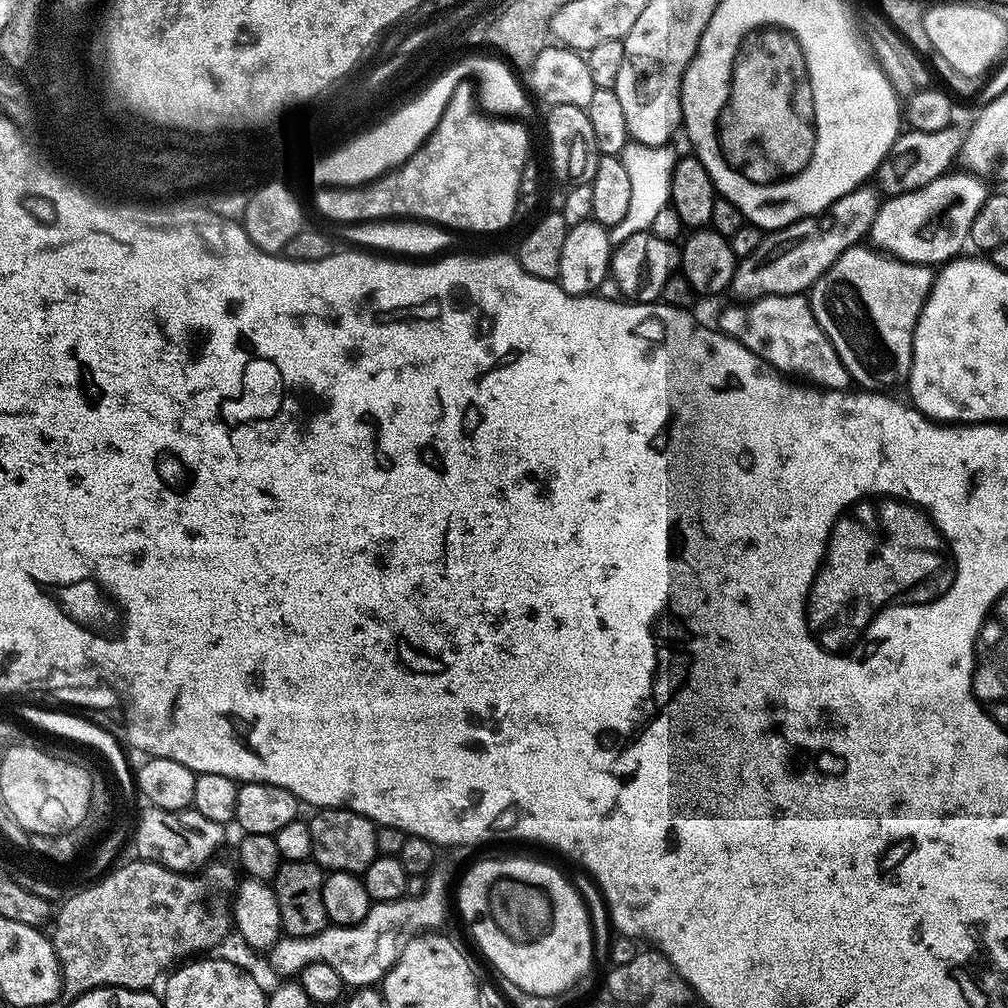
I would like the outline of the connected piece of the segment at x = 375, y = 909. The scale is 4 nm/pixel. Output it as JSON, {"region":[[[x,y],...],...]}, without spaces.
{"region":[[[433,875],[427,881],[420,896],[405,895],[399,900],[385,904],[373,903],[372,909],[362,918],[360,924],[338,924],[323,928],[318,934],[309,936],[281,935],[266,949],[268,964],[280,975],[280,978],[299,977],[306,966],[322,962],[330,966],[342,978],[345,986],[353,989],[376,986],[383,981],[396,957],[400,955],[402,945],[409,938],[436,930],[444,920],[444,911],[450,908],[450,900],[444,897],[444,880]]]}

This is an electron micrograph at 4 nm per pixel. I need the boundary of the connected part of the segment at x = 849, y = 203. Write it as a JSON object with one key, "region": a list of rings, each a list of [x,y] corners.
{"region":[[[858,187],[850,194],[838,198],[826,211],[820,212],[817,216],[808,216],[805,220],[796,220],[785,228],[769,231],[764,241],[760,243],[760,248],[737,263],[730,289],[731,295],[734,294],[740,299],[737,301],[751,302],[764,296],[794,296],[807,293],[816,280],[822,278],[822,274],[826,274],[830,266],[834,266],[834,262],[843,252],[857,247],[863,241],[860,239],[863,236],[865,239],[871,233],[872,223],[882,203],[882,196],[875,187],[872,187],[873,189],[868,187]]]}

